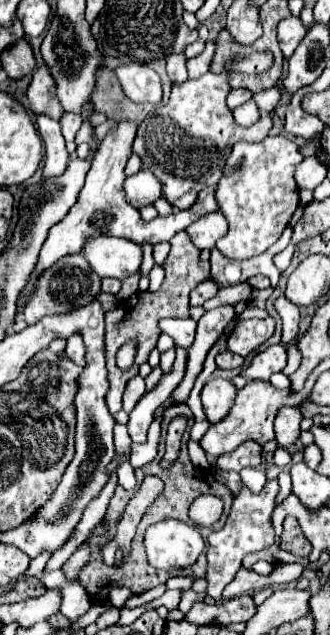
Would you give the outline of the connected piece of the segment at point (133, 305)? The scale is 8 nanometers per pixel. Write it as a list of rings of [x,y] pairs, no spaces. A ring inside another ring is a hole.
[[[176,233],[170,239],[170,255],[168,255],[168,263],[164,263],[164,271],[166,277],[162,281],[162,287],[156,293],[134,293],[126,303],[120,303],[114,311],[106,313],[106,359],[108,359],[108,409],[112,413],[118,413],[122,409],[122,393],[124,387],[128,383],[128,379],[132,379],[134,375],[138,375],[138,367],[148,359],[150,351],[156,348],[158,335],[162,331],[150,331],[150,319],[154,319],[154,323],[158,323],[162,317],[188,317],[188,295],[190,291],[200,285],[208,275],[210,275],[210,265],[200,261],[200,249],[194,247],[194,243],[190,241],[188,233]],[[128,341],[136,341],[136,357],[130,369],[120,369],[116,365],[116,353],[118,349],[128,343]]]

